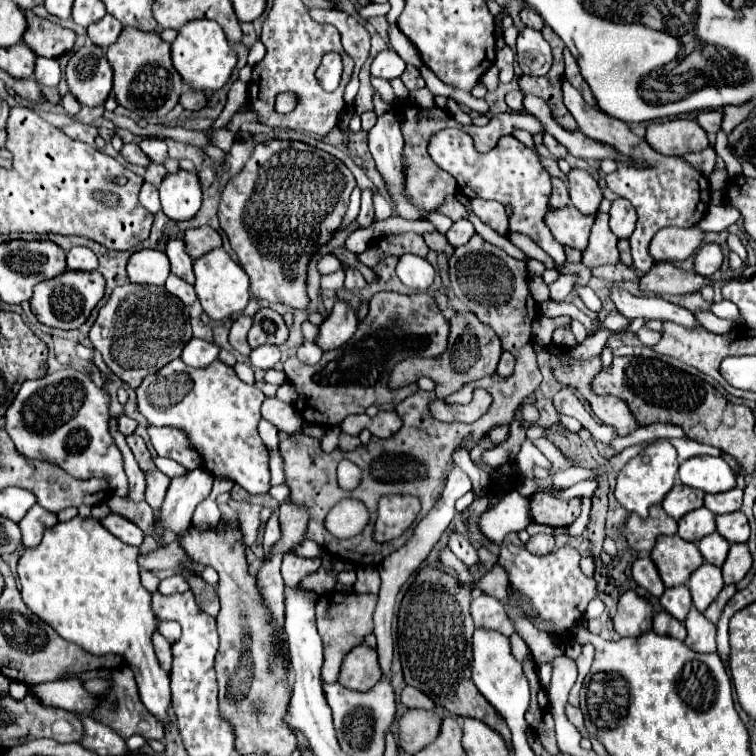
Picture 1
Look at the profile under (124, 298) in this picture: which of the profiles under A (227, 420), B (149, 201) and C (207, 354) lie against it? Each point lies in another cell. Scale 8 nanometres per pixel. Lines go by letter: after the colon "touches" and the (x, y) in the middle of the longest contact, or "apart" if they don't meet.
A: touches (156, 371)
B: apart
C: touches (184, 347)

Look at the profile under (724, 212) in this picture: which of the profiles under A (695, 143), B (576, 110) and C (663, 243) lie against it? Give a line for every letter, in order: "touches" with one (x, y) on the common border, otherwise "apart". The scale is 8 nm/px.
A: apart
B: touches (703, 215)
C: touches (701, 228)

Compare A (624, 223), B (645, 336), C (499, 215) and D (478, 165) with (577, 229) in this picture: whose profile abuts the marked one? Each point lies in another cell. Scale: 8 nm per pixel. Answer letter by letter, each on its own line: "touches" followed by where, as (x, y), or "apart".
A: apart
B: apart
C: apart
D: touches (550, 231)

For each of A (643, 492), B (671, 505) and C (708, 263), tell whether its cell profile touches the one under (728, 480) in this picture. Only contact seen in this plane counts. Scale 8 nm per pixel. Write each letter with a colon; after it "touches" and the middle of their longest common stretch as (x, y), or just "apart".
A: touches (677, 471)
B: touches (689, 486)
C: apart

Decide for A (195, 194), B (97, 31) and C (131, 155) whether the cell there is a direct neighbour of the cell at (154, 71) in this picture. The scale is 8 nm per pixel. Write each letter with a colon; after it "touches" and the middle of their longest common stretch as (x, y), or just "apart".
A: apart
B: touches (116, 39)
C: apart

